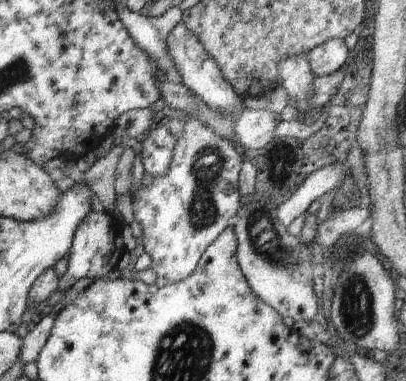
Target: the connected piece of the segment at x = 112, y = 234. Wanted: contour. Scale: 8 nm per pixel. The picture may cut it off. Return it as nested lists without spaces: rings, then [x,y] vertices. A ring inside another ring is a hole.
[[[102,208],[91,211],[73,236],[70,258],[68,258],[68,270],[62,278],[59,278],[57,290],[64,293],[81,278],[103,279],[108,272],[117,268],[126,252],[121,229],[122,224],[114,214],[108,214]]]

